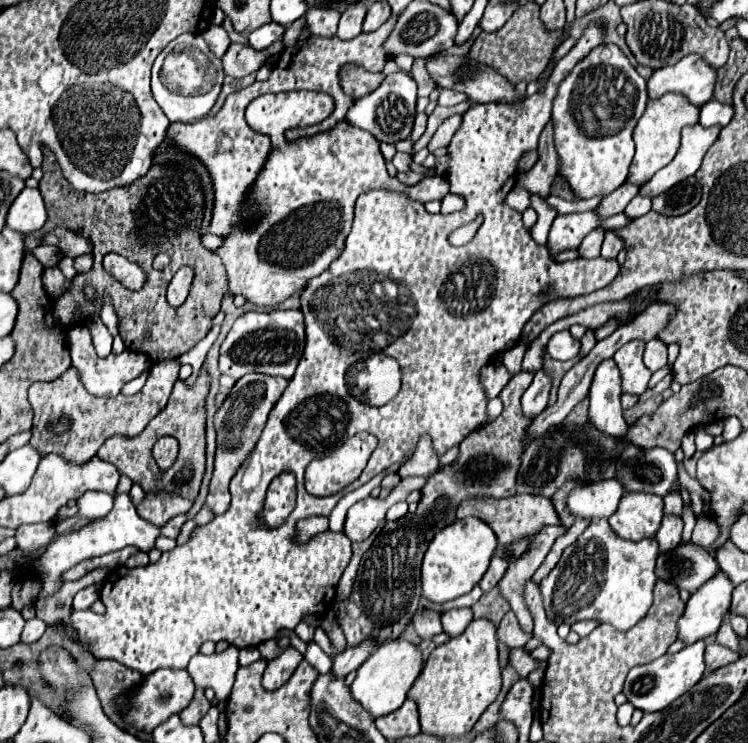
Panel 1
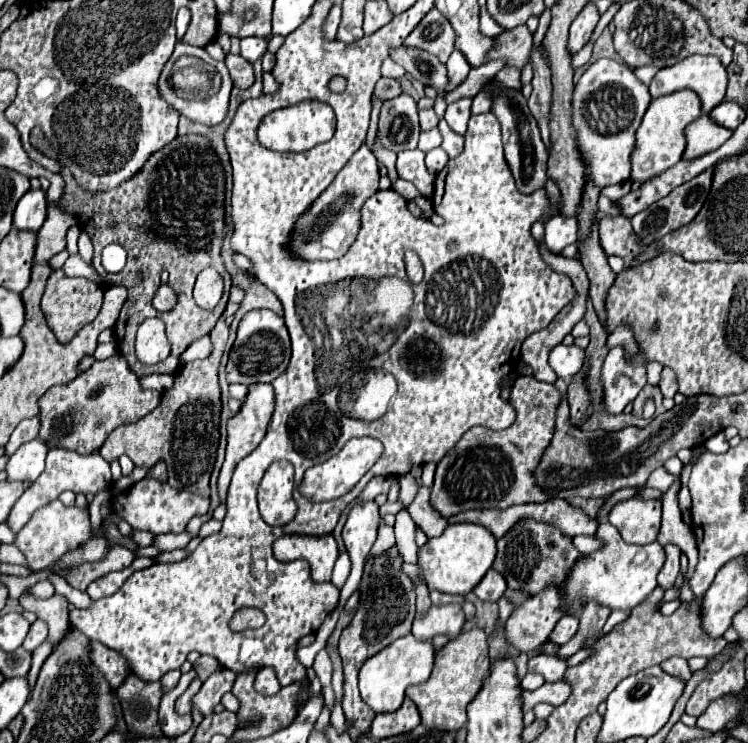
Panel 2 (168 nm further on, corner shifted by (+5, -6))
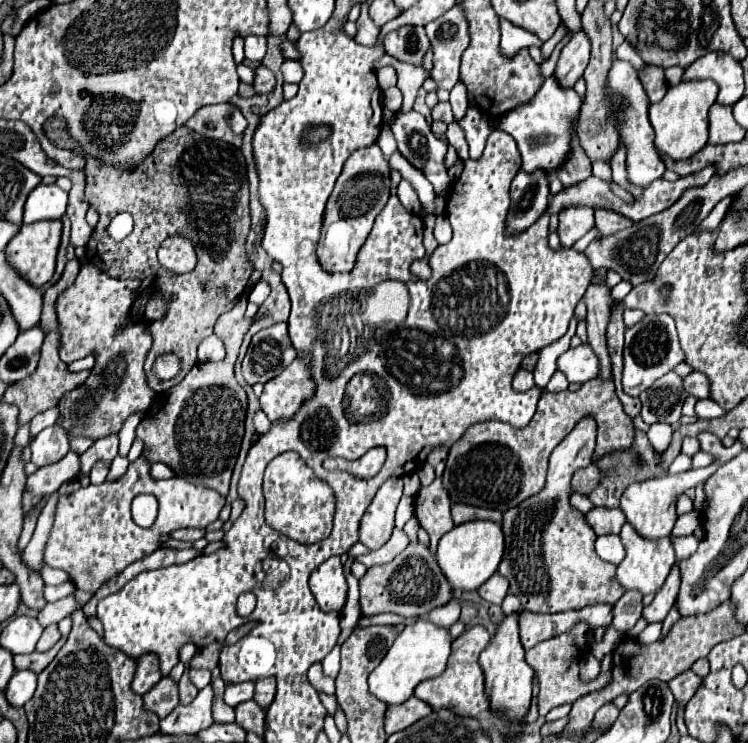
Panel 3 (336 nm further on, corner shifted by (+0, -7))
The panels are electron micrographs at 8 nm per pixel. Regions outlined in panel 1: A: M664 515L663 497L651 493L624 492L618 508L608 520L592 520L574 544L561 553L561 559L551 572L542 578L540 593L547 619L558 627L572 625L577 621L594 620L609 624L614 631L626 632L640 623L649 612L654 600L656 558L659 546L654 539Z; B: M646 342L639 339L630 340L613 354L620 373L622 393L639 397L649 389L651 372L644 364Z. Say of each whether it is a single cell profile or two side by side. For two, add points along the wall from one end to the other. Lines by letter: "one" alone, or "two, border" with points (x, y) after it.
A: two, border (608, 520), (610, 527), (621, 537), (633, 540), (653, 539)
B: one

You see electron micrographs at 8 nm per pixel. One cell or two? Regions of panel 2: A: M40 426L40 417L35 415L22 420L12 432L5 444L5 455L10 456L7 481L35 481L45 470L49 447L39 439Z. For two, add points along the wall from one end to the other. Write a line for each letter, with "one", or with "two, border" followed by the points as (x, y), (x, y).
A: two, border (38, 438), (35, 437), (26, 441), (10, 456)

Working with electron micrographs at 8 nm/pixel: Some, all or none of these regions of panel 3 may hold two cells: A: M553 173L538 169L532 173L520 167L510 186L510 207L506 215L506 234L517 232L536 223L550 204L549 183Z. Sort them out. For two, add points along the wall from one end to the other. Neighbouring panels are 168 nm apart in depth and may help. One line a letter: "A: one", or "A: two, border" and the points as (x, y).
A: one

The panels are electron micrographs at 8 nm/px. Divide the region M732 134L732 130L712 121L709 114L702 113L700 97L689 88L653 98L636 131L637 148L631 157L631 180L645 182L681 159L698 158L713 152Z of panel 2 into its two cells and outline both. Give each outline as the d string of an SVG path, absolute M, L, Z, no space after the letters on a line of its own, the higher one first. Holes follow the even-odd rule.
M689 88L651 99L636 131L637 148L631 157L632 182L645 182L678 163L686 150L685 129L701 114L700 97Z
M702 113L685 129L687 145L682 159L698 158L700 155L713 152L732 134L732 130L712 121L709 114Z

